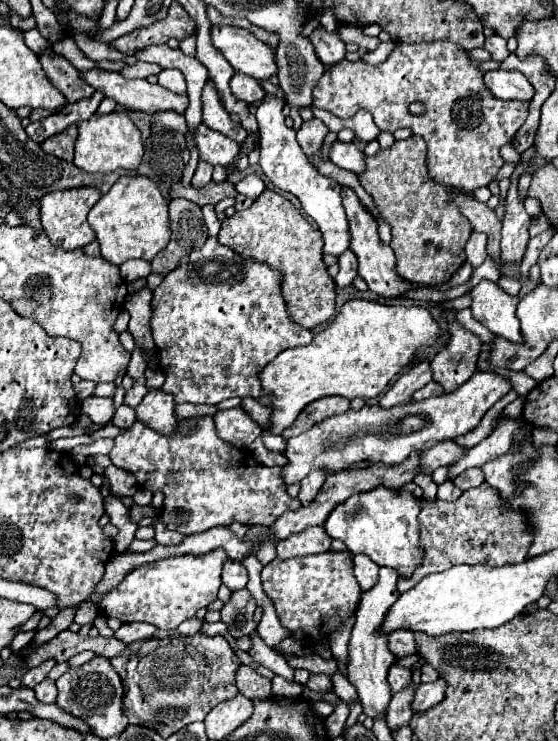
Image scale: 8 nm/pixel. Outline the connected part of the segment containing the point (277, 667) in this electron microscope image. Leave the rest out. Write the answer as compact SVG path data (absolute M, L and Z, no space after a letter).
M253 632L253 636L249 636L249 638L251 638L249 656L251 656L253 662L269 668L271 672L275 672L275 674L279 674L279 676L283 676L287 680L293 680L293 668L285 662L285 658L279 652L269 648L257 632Z

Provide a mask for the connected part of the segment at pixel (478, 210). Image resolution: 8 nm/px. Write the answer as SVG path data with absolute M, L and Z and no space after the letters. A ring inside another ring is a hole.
M455 194L453 204L457 204L457 208L461 208L461 214L471 222L475 232L485 232L489 236L487 242L487 252L491 256L495 256L499 260L499 232L501 232L501 222L497 220L495 212L491 208L487 208L483 202L475 200L469 194Z

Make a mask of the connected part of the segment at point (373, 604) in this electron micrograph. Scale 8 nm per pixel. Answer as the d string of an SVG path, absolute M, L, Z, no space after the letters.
M379 568L379 580L377 584L369 590L363 592L359 608L357 608L357 620L351 632L351 640L349 640L349 668L347 668L347 678L349 682L357 688L359 700L363 704L363 712L371 718L379 716L381 712L387 710L387 704L391 700L391 692L389 692L389 682L387 682L387 674L389 668L395 662L395 656L391 654L389 646L387 646L387 638L381 636L381 632L377 632L377 628L381 628L381 620L385 620L385 612L389 612L393 600L397 600L399 592L397 592L397 570L393 568Z

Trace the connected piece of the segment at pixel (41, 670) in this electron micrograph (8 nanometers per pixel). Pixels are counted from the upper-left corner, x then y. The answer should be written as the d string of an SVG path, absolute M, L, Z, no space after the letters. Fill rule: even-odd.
M45 660L45 664L39 664L37 668L31 668L25 672L25 676L21 678L21 684L23 686L29 686L29 688L35 688L43 678L45 674L55 666L55 660Z

